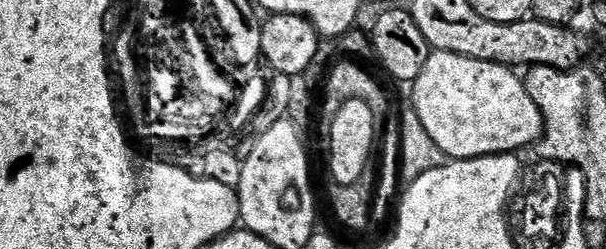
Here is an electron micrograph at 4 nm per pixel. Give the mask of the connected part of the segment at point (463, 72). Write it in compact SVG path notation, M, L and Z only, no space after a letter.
M440 51L430 52L423 71L419 71L417 80L412 82L413 101L411 101L411 108L419 115L423 127L427 127L427 135L431 135L431 139L435 139L437 146L445 152L446 158L466 161L472 157L490 157L496 153L516 154L518 152L517 149L525 149L528 145L536 146L538 142L540 142L545 131L545 120L539 111L539 107L535 103L535 99L531 99L524 80L522 80L520 76L516 77L513 73L516 72L507 65L496 65L490 61L480 61L479 59L471 59L463 55L455 55L454 53L443 53Z

